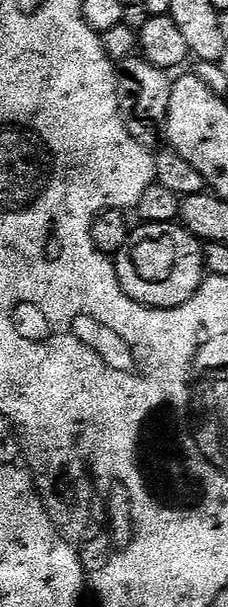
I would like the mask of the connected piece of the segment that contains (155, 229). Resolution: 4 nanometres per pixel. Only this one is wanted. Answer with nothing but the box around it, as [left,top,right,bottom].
[114,223,206,309]

